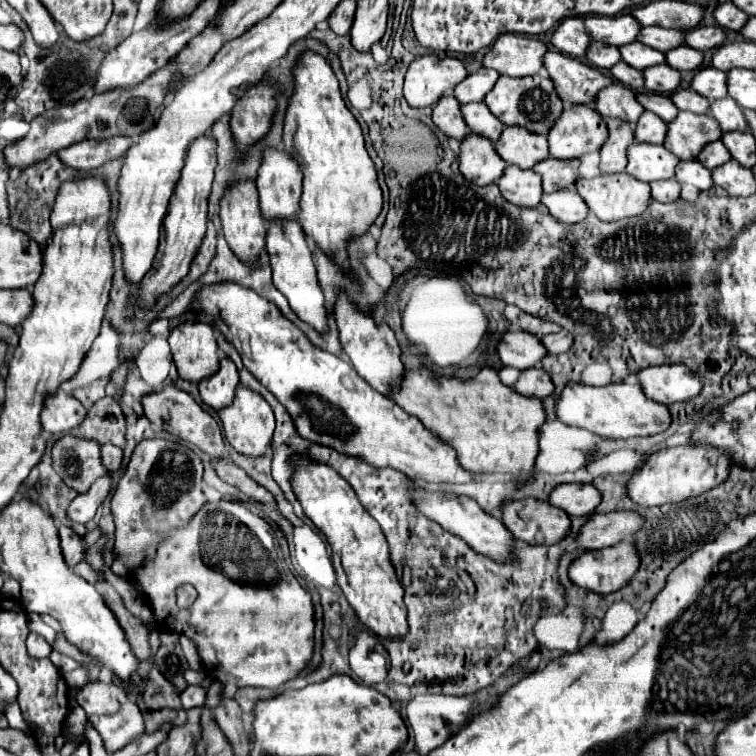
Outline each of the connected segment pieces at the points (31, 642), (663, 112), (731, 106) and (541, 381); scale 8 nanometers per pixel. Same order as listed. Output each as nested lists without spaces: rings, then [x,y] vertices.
[[[34,633],[28,637],[26,645],[28,645],[28,653],[30,653],[30,657],[34,657],[34,659],[48,657],[50,651],[52,651],[52,647],[46,643],[46,639],[40,639],[40,637],[34,635]]]
[[[642,91],[638,93],[638,101],[646,111],[656,113],[658,117],[662,117],[666,123],[674,121],[678,115],[678,107],[672,103],[670,95],[664,93],[650,93],[650,91]]]
[[[732,97],[714,101],[710,107],[710,113],[714,115],[722,131],[746,131],[748,129],[744,111],[736,101],[732,101]]]
[[[534,367],[534,369],[526,369],[522,371],[516,387],[514,387],[520,395],[526,397],[550,397],[554,395],[554,383],[550,379],[550,375],[542,369],[542,367]]]

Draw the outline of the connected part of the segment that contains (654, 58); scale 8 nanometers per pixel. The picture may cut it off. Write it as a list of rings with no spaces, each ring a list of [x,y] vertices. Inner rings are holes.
[[[634,41],[630,45],[622,45],[620,53],[622,53],[622,61],[626,61],[628,65],[632,65],[634,69],[640,69],[640,71],[644,71],[652,65],[666,63],[664,53],[658,53],[656,49],[650,49],[648,45],[642,45],[640,41]]]

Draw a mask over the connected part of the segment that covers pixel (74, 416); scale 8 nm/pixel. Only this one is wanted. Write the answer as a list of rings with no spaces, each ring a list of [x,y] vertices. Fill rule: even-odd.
[[[56,389],[54,393],[50,393],[44,399],[44,409],[40,413],[40,421],[42,421],[42,429],[48,433],[68,433],[70,429],[74,429],[78,423],[82,423],[86,409],[82,407],[82,403],[78,399],[74,399],[72,395],[64,393],[62,389]]]

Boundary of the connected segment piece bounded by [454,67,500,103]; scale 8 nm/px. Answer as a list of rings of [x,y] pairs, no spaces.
[[[480,69],[472,75],[466,77],[466,81],[462,81],[458,85],[458,89],[454,91],[454,95],[458,97],[460,103],[474,103],[474,101],[482,101],[486,97],[486,93],[494,87],[494,83],[498,81],[498,73],[494,69]]]

